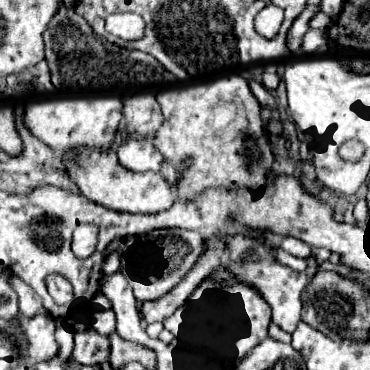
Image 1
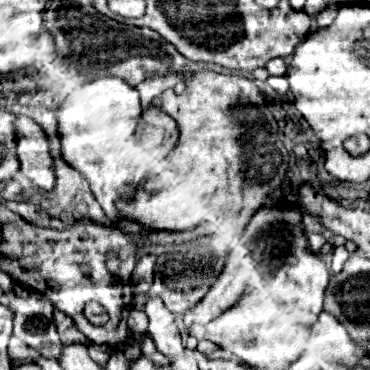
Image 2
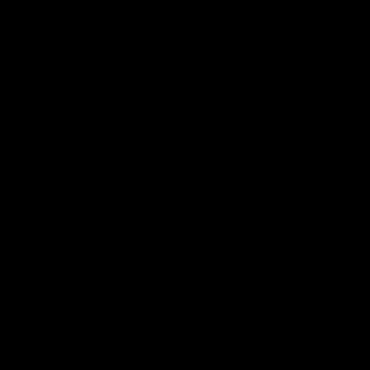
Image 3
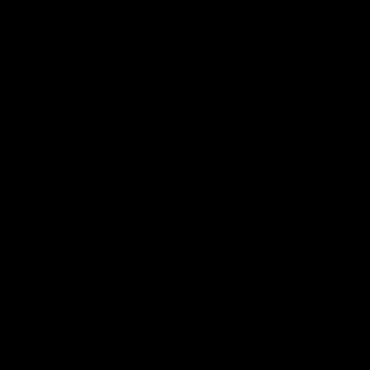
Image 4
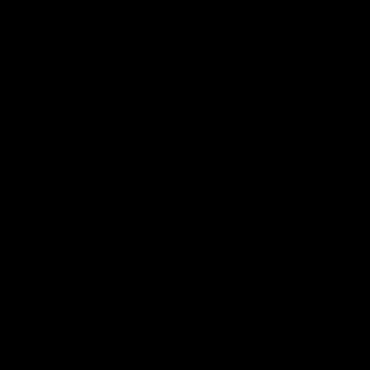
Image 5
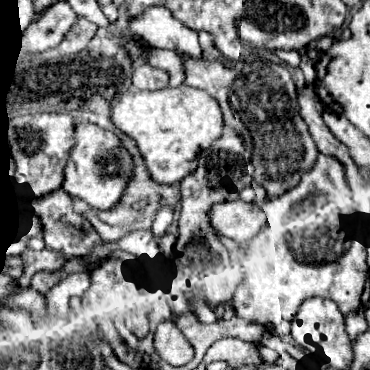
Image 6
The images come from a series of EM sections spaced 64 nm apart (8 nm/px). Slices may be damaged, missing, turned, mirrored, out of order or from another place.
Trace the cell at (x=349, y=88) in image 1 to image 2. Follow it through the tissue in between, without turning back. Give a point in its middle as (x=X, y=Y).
(x=348, y=80)

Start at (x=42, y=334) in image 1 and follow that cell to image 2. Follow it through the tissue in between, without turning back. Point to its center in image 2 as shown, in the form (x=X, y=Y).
(x=79, y=366)

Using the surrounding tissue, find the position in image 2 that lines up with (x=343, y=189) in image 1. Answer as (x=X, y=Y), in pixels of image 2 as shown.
(x=356, y=177)

